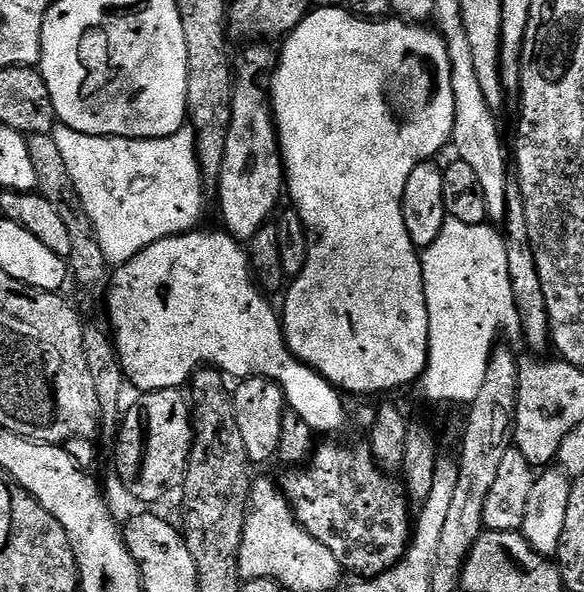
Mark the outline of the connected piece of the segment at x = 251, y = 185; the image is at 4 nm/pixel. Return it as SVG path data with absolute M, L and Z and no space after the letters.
M252 48L244 56L245 64L238 68L238 75L234 80L232 94L232 117L230 118L230 134L226 134L226 158L222 162L218 203L220 202L220 216L224 219L223 227L228 235L235 236L241 242L252 239L262 225L269 223L272 211L280 200L280 192L285 191L286 177L284 162L280 158L280 137L276 134L276 122L272 114L269 93L256 81L260 68L268 64L268 52L264 48Z

